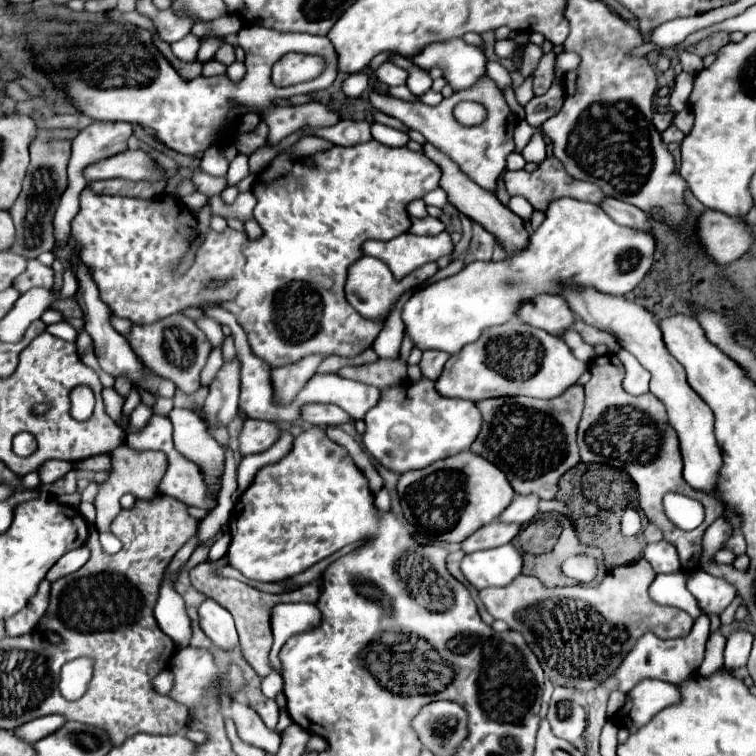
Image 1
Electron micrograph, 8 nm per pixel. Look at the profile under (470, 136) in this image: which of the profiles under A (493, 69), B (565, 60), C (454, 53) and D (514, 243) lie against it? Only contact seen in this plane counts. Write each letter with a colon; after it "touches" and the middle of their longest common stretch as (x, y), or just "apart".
A: touches (495, 82)
B: apart
C: touches (471, 85)
D: touches (459, 166)

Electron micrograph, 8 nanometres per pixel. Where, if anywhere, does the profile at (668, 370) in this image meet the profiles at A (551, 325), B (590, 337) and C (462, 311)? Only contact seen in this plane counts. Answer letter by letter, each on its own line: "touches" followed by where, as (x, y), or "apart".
A: touches (569, 306)
B: touches (602, 330)
C: touches (594, 289)

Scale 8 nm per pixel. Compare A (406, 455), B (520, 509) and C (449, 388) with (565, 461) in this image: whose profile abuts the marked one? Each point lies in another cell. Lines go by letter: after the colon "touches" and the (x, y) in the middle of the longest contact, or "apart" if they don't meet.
A: touches (481, 424)
B: touches (529, 493)
C: touches (528, 396)

